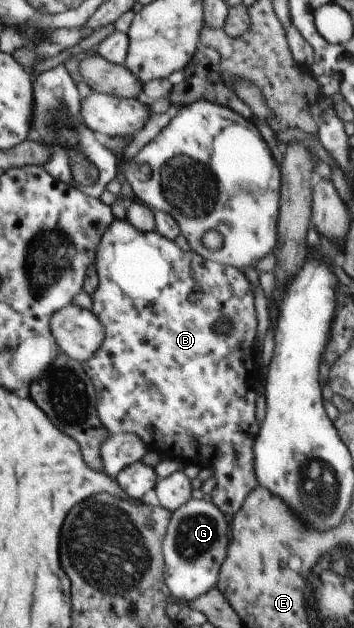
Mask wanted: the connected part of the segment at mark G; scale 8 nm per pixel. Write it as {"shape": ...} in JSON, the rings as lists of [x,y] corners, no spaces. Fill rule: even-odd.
{"shape":[[[191,498],[185,505],[176,509],[170,517],[168,528],[163,540],[164,580],[170,593],[185,603],[192,602],[205,595],[219,581],[219,572],[227,557],[230,542],[230,524],[227,516],[213,503],[203,499]]]}

